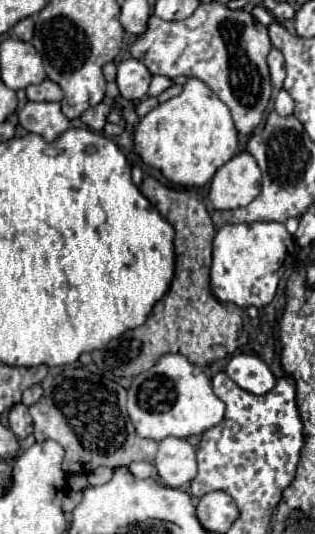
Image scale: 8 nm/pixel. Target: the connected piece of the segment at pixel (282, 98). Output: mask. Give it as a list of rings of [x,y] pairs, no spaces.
[[[281,88],[275,96],[275,112],[279,116],[289,116],[289,114],[293,114],[293,106],[295,106],[293,98],[287,94],[287,90]]]

